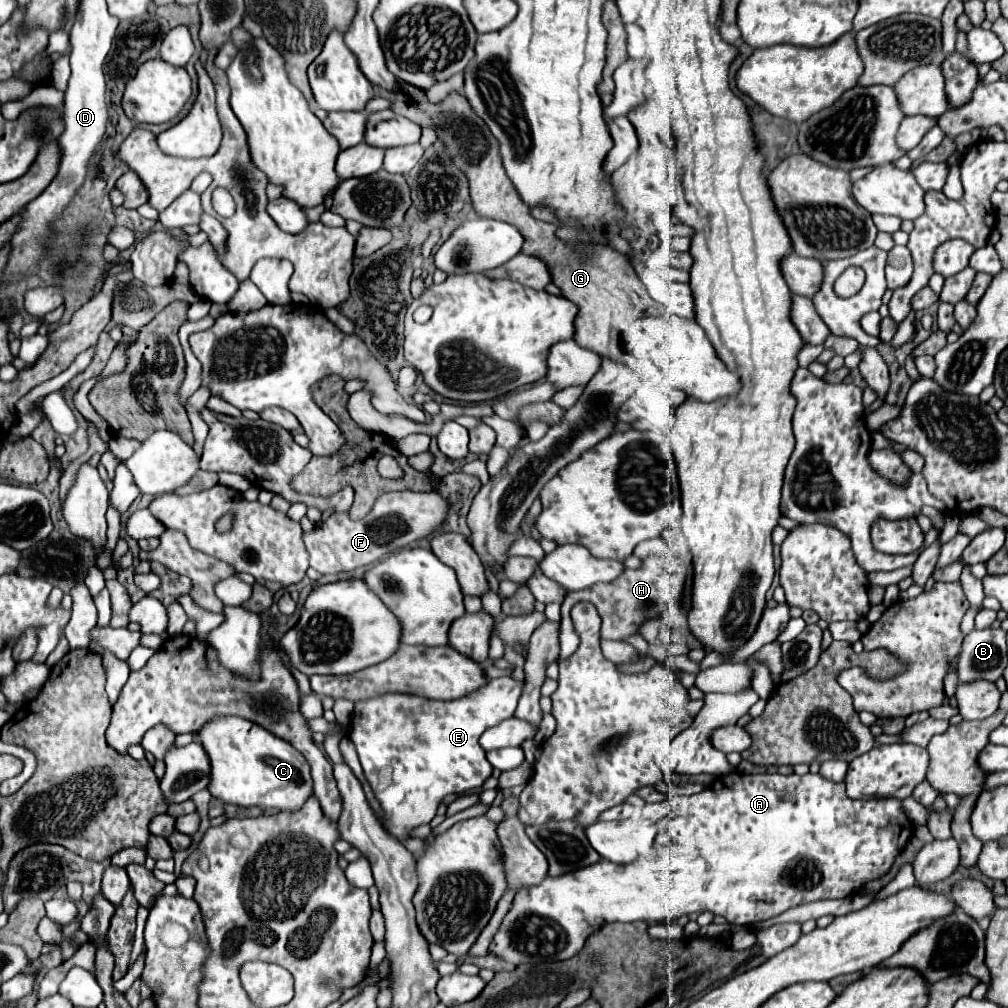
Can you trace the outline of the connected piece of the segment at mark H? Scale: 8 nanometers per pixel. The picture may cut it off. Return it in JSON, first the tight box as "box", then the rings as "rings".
{"box":[561,556,687,660],"rings":[[[649,556],[643,560],[641,568],[637,570],[629,570],[625,568],[625,572],[609,584],[599,584],[593,586],[591,590],[581,590],[581,592],[571,592],[565,596],[563,604],[561,604],[561,660],[567,660],[579,646],[579,636],[573,630],[573,622],[571,622],[571,608],[577,602],[591,602],[595,604],[599,616],[603,618],[603,626],[601,626],[601,634],[605,640],[627,640],[633,634],[639,634],[639,628],[651,620],[651,618],[661,618],[661,610],[667,602],[683,602],[683,588],[685,588],[685,580],[687,580],[687,568],[685,564],[675,558],[671,562],[667,562],[667,558],[663,556]]]}

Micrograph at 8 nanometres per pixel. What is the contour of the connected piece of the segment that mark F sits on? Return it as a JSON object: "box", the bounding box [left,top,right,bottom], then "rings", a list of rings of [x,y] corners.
{"box":[303,492,447,574],"rings":[[[385,492],[381,494],[371,512],[359,520],[353,520],[349,512],[331,514],[329,526],[321,522],[311,532],[303,532],[303,544],[309,554],[309,566],[321,574],[349,572],[377,562],[385,554],[411,544],[417,538],[433,534],[447,516],[447,502],[437,492]]]}

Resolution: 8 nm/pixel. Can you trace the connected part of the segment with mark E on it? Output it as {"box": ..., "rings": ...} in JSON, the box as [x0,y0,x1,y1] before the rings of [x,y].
{"box":[349,676,525,842],"rings":[[[499,676],[491,680],[491,686],[483,686],[483,690],[479,690],[479,700],[443,702],[415,694],[387,692],[355,702],[349,738],[357,748],[365,778],[371,784],[375,798],[387,814],[387,828],[391,830],[391,834],[395,834],[403,842],[411,828],[429,824],[433,820],[443,796],[463,794],[467,790],[483,786],[483,782],[493,774],[493,766],[479,744],[479,736],[487,728],[513,716],[523,688],[525,680]]]}

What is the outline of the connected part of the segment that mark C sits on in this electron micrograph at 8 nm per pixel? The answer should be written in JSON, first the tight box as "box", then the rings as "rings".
{"box":[197,716,313,812],"rings":[[[237,716],[215,718],[215,722],[209,722],[197,738],[211,758],[209,792],[217,800],[245,808],[259,806],[265,810],[295,812],[313,796],[313,778],[305,756],[263,726]]]}

